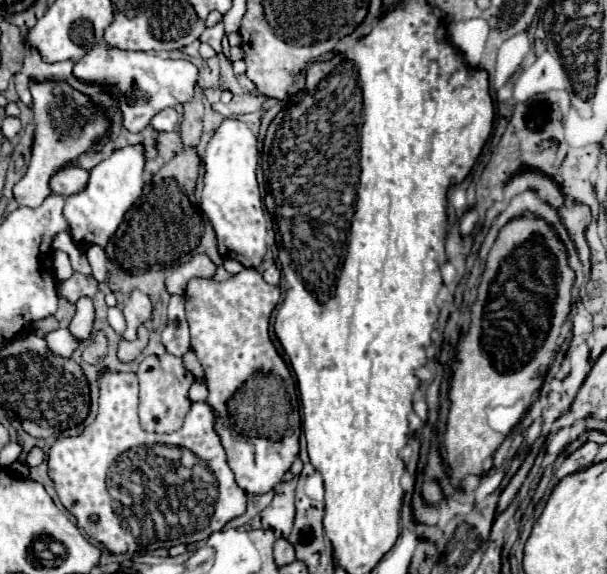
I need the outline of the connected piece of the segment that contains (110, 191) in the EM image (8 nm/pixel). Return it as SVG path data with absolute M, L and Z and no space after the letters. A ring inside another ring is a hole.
M126 145L122 149L116 149L106 161L102 161L100 165L96 165L96 169L90 171L86 189L66 199L64 217L70 223L70 237L80 249L82 249L82 241L84 245L96 243L100 247L106 247L108 239L122 223L124 213L132 207L132 203L142 193L144 165L146 165L144 145Z

